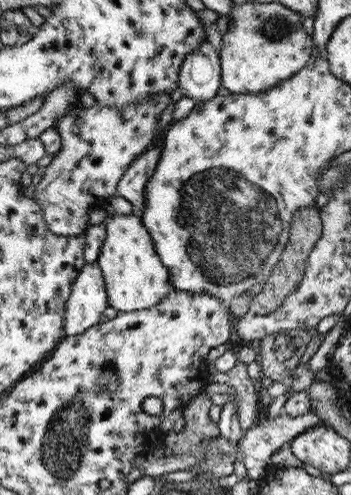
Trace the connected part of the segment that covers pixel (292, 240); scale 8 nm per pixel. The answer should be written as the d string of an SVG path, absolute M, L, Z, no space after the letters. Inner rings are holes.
M318 207L303 208L294 214L292 225L290 225L289 243L281 253L281 259L273 269L272 275L264 282L261 292L252 298L249 314L266 316L281 307L305 275L305 266L308 264L309 256L317 246L317 241L323 231L324 223Z

